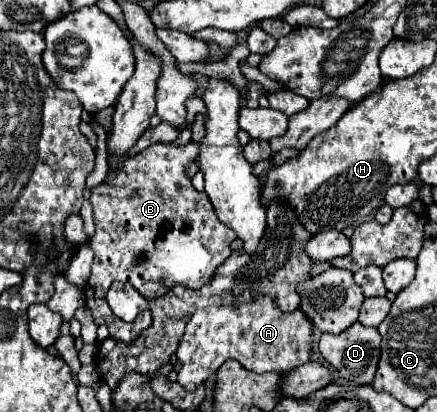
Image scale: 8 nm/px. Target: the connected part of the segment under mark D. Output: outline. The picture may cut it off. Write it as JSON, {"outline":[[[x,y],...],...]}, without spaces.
{"outline":[[[357,321],[355,325],[351,325],[341,335],[323,333],[319,339],[319,351],[321,351],[323,359],[339,373],[339,377],[343,381],[349,381],[355,385],[371,385],[373,375],[375,375],[375,367],[379,361],[379,343],[381,343],[379,331],[373,327],[367,329]]]}

